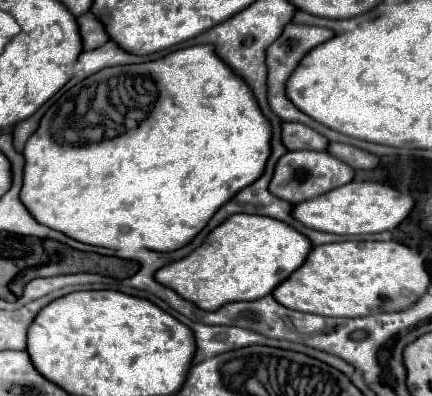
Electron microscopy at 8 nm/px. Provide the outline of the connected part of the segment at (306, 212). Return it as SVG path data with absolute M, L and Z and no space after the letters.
M350 181L332 189L320 197L294 205L292 217L310 229L336 233L336 235L370 235L382 231L394 231L412 211L414 199L408 193L400 193L388 183L376 181Z

